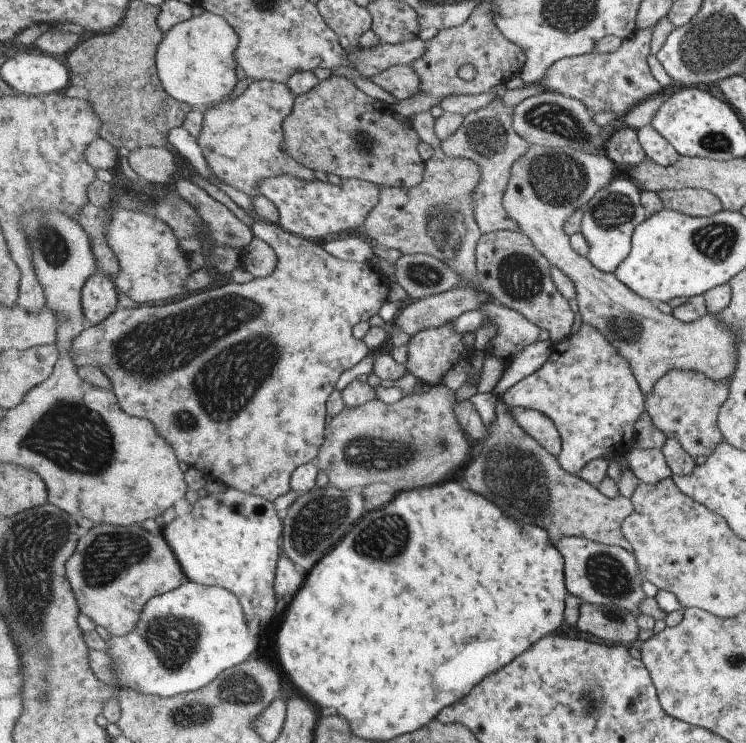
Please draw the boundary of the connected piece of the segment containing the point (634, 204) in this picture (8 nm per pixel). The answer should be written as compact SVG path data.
M619 178L608 184L585 207L580 232L589 241L587 258L606 273L615 273L632 252L632 238L636 228L648 219L648 210L641 202L642 190L631 178Z

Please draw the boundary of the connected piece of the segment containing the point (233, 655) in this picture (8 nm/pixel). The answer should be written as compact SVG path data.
M186 580L179 588L173 589L172 591L166 592L165 594L156 596L148 602L148 605L144 608L144 614L140 619L140 622L136 626L136 629L127 636L111 636L111 638L106 642L108 650L107 654L112 658L115 663L117 674L118 674L118 684L114 686L115 691L111 691L110 698L106 699L105 710L103 710L103 716L110 724L117 725L120 721L122 715L122 708L120 705L120 692L125 688L133 687L142 693L147 693L158 697L172 697L176 694L193 692L193 690L199 690L208 684L211 684L221 673L224 673L227 669L231 669L234 666L240 665L249 659L249 656L257 650L259 646L259 638L257 636L249 636L249 626L247 626L246 612L241 604L240 598L233 594L228 588L219 585L204 585L203 583L198 583L191 580Z

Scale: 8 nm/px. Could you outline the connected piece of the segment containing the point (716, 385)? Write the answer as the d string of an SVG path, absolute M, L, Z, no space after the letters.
M668 370L646 396L646 412L655 426L666 438L677 440L679 446L692 458L709 457L723 440L716 425L720 406L725 402L729 385L725 381L714 381L699 371Z

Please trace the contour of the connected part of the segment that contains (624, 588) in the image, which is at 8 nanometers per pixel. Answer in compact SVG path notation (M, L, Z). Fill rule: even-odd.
M565 537L555 545L561 551L561 554L565 555L565 578L569 593L586 603L613 605L628 610L637 616L641 613L642 603L648 597L645 596L645 590L643 590L644 578L640 573L640 566L633 552L617 545L606 545L585 537Z

